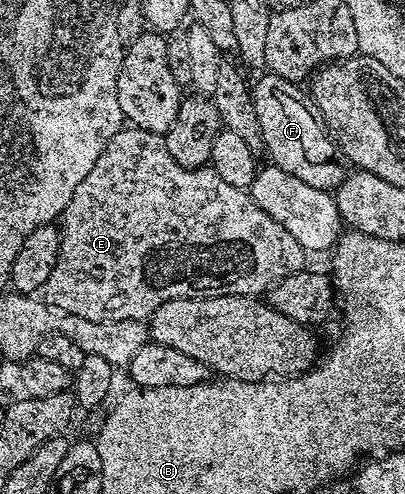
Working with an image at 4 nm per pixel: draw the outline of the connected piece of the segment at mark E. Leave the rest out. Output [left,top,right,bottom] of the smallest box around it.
[43,127,307,321]

